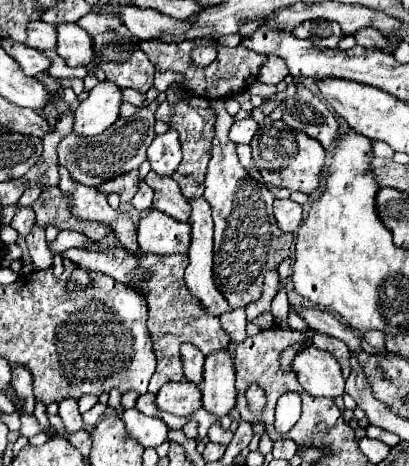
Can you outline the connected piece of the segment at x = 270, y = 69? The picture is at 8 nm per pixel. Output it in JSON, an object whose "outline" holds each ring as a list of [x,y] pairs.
{"outline":[[[269,55],[269,57],[267,57],[267,61],[265,61],[265,65],[261,67],[261,71],[259,71],[257,79],[259,79],[261,83],[277,85],[277,83],[279,83],[279,81],[283,81],[287,75],[289,75],[289,69],[287,69],[285,61],[283,61],[283,59],[279,59],[279,57],[275,57],[275,55]]]}

